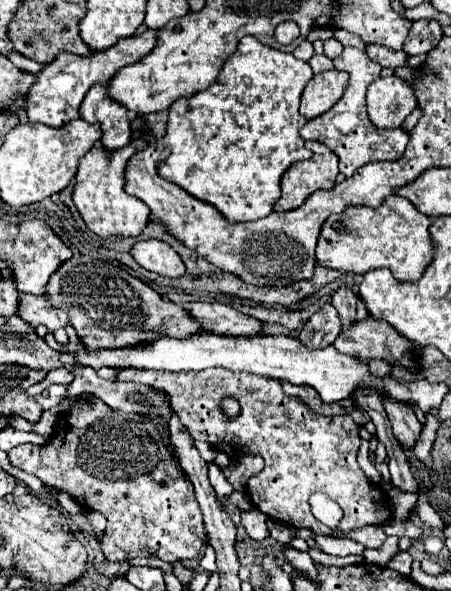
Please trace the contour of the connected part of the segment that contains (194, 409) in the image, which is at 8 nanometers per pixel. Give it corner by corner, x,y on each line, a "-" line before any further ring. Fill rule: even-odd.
118,369
116,375
120,381
134,381
142,385
152,385
156,389
162,389
168,393
172,409
178,413
182,425
190,431
194,439
208,441
212,447
220,451
228,451
228,447
236,453
248,455
262,455
266,461
266,467
250,477
248,493
256,509
270,515
272,519
284,521
286,525
292,525
296,529
310,529
320,535
330,535
332,529
320,523
310,513
310,495
324,493
330,499
334,499
342,511
344,517
338,525
340,531
350,531
356,527
366,525
382,525
390,517
390,503
386,495
374,487
364,471
360,469
356,455
360,449
360,437
358,437
358,425
350,415
334,415
334,417
322,417
314,413
306,403
302,403
298,397
290,397
282,391
282,383
278,379
268,379
260,375
250,373
236,373
236,375
222,375
222,369
204,369
204,371
182,371
182,373
168,373
168,371
146,371
146,369
-
226,397
234,397
240,403
240,415
228,419
228,415
222,411
222,401

